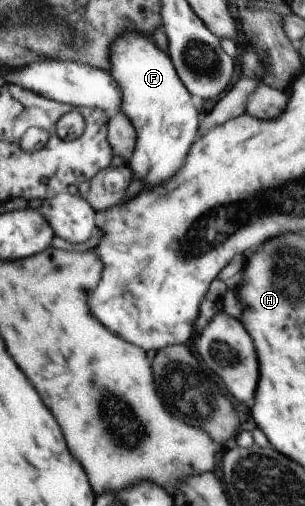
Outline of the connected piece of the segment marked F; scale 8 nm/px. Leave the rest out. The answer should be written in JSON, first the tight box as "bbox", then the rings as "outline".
{"bbox":[108,31,199,189],"outline":[[[137,31],[122,33],[116,41],[112,42],[109,51],[108,74],[118,85],[121,94],[121,103],[117,112],[129,119],[136,132],[136,145],[131,158],[126,163],[131,168],[133,179],[143,181],[143,189],[165,184],[167,178],[171,180],[171,176],[175,176],[175,170],[181,166],[187,154],[187,148],[193,144],[197,136],[199,118],[197,118],[195,106],[191,104],[188,89],[180,81],[172,59],[154,43],[151,36],[145,36]]]}

